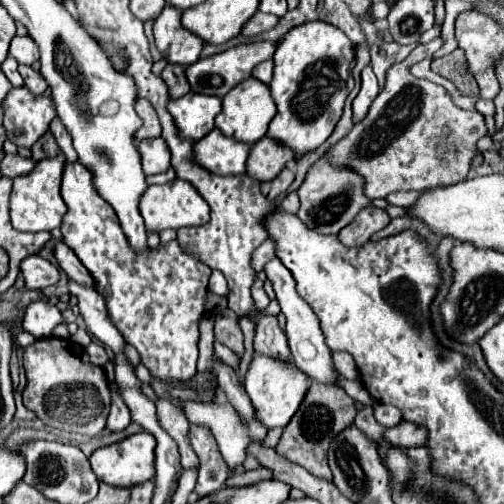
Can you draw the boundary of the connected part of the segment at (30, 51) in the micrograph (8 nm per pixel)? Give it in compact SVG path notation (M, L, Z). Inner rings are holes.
M15 35L13 41L11 41L11 47L9 47L9 55L13 55L23 65L33 65L37 61L39 49L37 49L37 45L33 43L31 37Z

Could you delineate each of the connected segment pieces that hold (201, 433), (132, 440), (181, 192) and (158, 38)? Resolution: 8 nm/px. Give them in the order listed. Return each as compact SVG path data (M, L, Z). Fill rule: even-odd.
M191 425L189 439L199 457L199 479L193 493L197 495L197 499L201 499L205 495L217 493L223 487L225 479L229 477L229 467L223 461L215 437L207 427Z
M147 431L135 433L119 443L101 447L91 453L89 463L93 467L93 473L99 481L115 485L115 487L131 487L137 483L145 483L155 475L155 437Z
M175 179L165 185L151 185L147 193L139 201L139 211L145 219L145 227L149 231L163 231L163 229L181 229L181 227L197 227L209 221L209 205L199 195L199 191L181 179Z
M167 5L155 19L153 35L161 55L169 63L191 65L199 59L203 49L203 41L181 25L181 11L177 11L173 5Z

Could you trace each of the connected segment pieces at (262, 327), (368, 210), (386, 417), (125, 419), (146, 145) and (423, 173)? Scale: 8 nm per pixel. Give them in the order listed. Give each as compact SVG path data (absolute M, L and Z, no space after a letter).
M261 317L257 319L257 331L253 339L253 347L259 355L271 355L279 359L289 359L287 337L281 331L277 317Z
M365 207L351 225L343 227L339 231L339 241L345 247L363 247L373 233L381 231L383 227L389 225L389 215L383 209L373 209L373 207Z
M377 403L377 405L373 405L373 415L375 415L377 423L383 427L393 427L401 421L401 411L397 411L397 407L393 407L393 405Z
M113 391L113 407L109 411L109 417L107 417L107 429L109 431L123 431L127 425L131 423L131 413L127 409L127 405L123 403L121 395L117 391Z
M161 137L143 139L143 141L139 141L137 147L141 153L145 175L165 173L171 167L171 153L169 153L169 147L165 145L165 141Z
M441 37L417 45L407 59L385 73L385 87L373 101L367 117L331 145L325 153L335 167L347 167L365 179L363 193L383 199L391 191L423 191L437 185L463 181L477 153L477 141L487 133L483 115L465 111L451 101L443 87L409 75L409 67L431 57L441 47Z

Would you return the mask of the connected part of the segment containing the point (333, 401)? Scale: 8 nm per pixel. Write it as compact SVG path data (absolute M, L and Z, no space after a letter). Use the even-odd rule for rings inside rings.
M313 381L299 411L293 415L289 425L283 429L283 435L277 443L277 453L295 465L301 465L311 475L331 481L331 471L327 465L327 443L331 443L331 439L337 433L353 425L355 415L357 415L357 407L353 399L341 387Z

